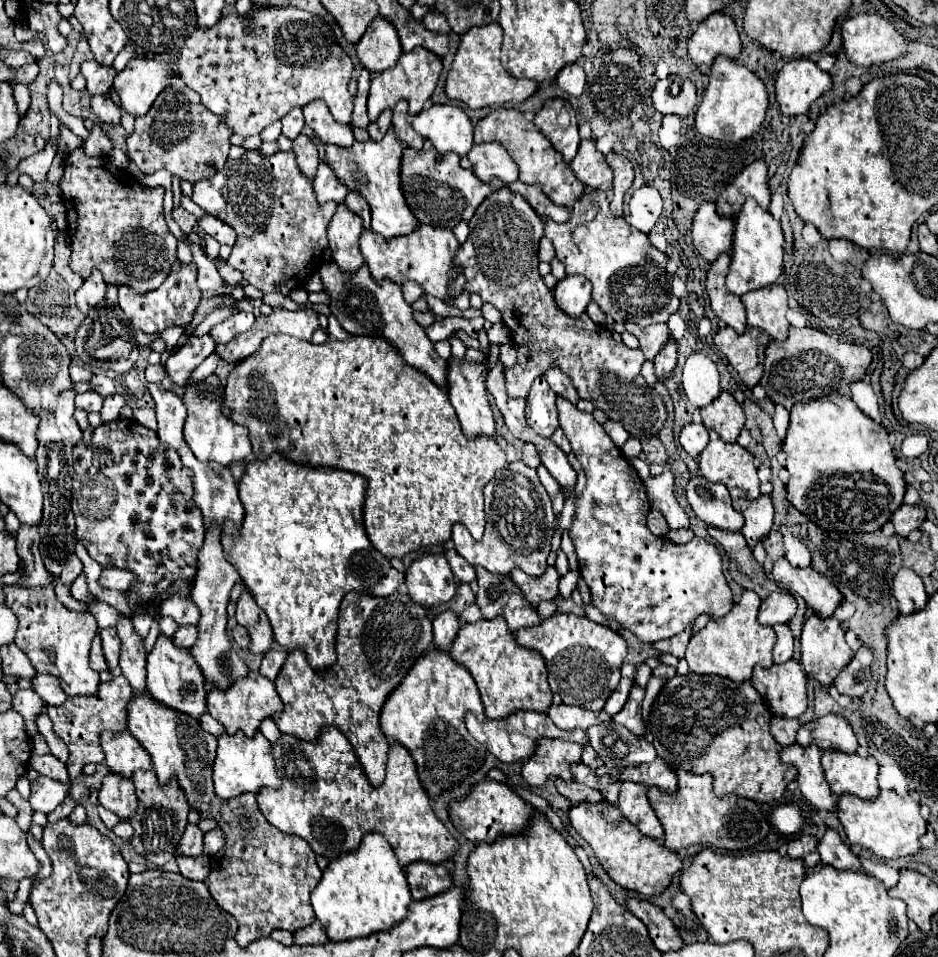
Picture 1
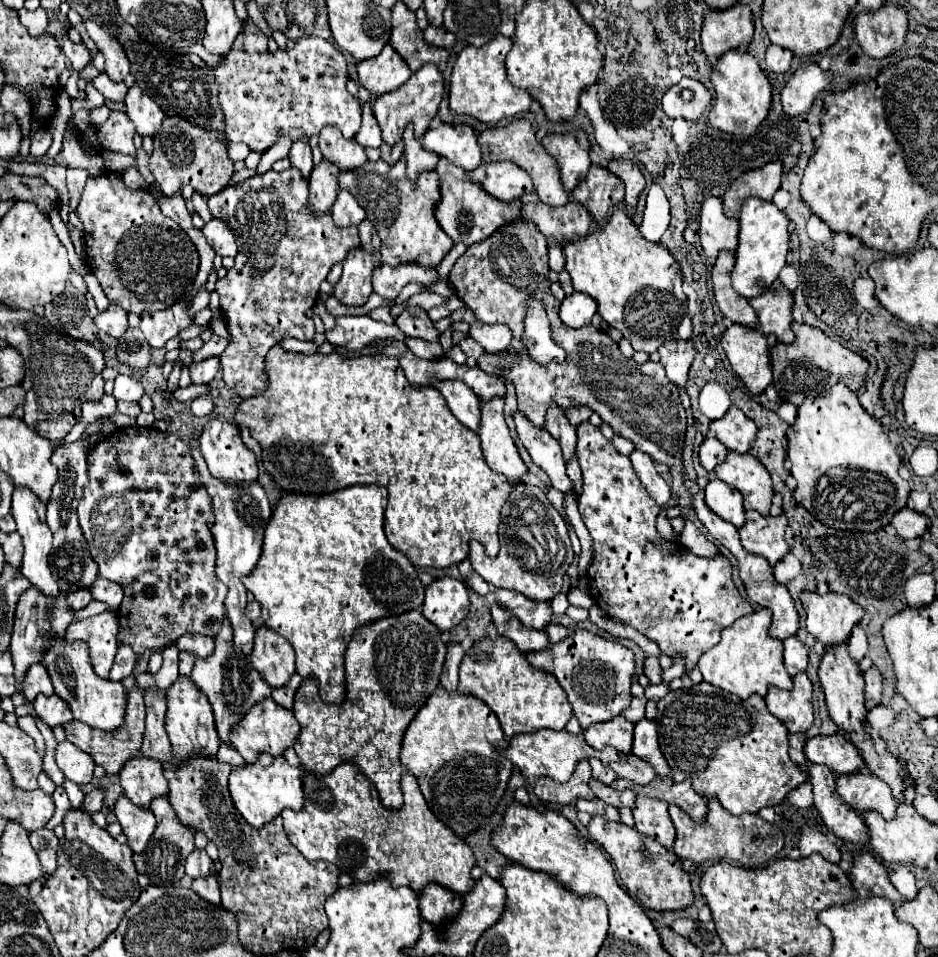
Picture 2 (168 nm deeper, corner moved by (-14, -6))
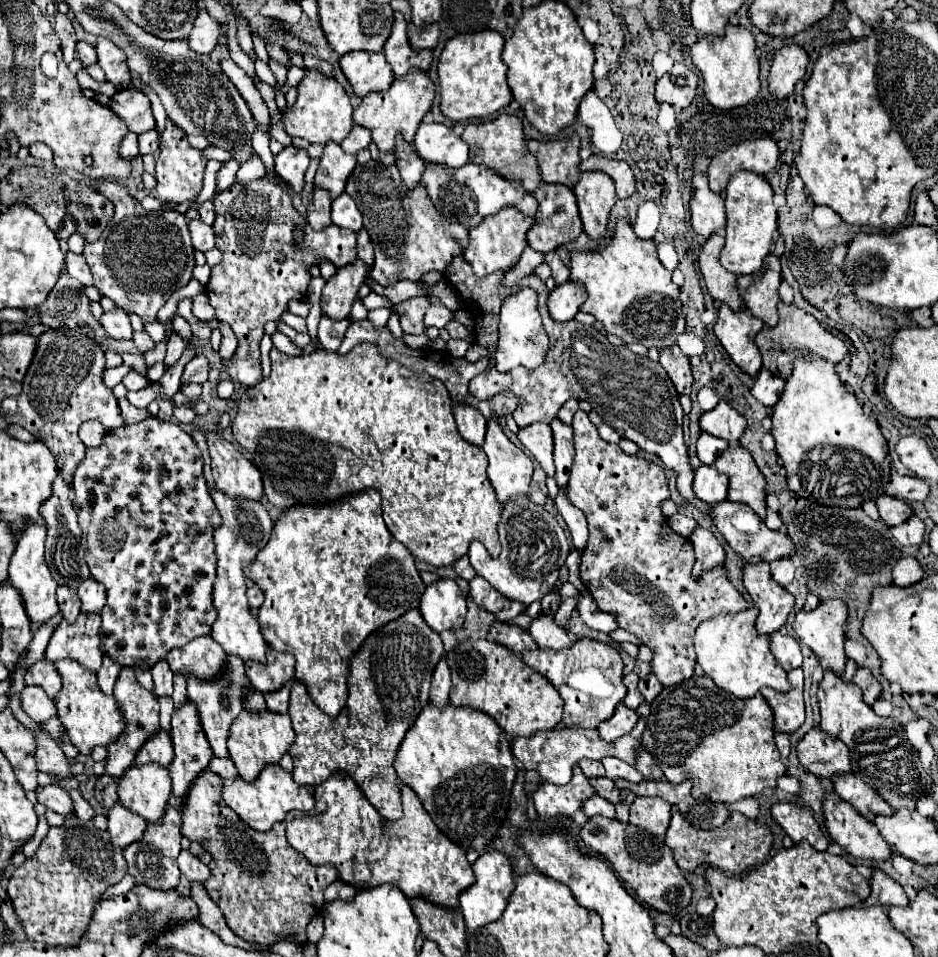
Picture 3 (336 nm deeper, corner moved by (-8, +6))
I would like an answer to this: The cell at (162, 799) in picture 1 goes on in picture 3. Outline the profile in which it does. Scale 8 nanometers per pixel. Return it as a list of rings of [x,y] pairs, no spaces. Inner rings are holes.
[[[168,804],[162,822],[150,822],[142,840],[124,848],[128,872],[136,878],[138,884],[146,884],[146,886],[156,888],[156,890],[170,890],[170,888],[178,886],[180,870],[178,870],[178,864],[176,864],[176,858],[182,850],[182,846],[180,846],[180,840],[182,840],[180,824],[182,824],[182,818],[180,818],[178,808]]]

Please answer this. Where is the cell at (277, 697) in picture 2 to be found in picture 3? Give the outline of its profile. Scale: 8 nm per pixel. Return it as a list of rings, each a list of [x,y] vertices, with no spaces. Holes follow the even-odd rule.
[[[294,678],[292,682],[288,682],[286,686],[282,686],[282,690],[276,690],[274,694],[264,694],[266,698],[266,706],[268,710],[272,712],[288,712],[288,694],[290,694],[290,686],[294,684]]]

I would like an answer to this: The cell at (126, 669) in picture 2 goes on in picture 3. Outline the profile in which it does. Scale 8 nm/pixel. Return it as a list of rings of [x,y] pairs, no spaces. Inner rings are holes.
[[[104,658],[102,668],[96,672],[96,676],[98,676],[100,688],[102,688],[106,694],[112,694],[114,682],[116,682],[120,670],[122,670],[122,666],[114,666],[114,662],[110,662],[110,658]]]

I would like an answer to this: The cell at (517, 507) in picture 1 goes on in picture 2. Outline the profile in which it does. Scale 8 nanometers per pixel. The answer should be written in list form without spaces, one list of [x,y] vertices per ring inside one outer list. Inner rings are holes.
[[[520,484],[510,492],[502,510],[500,546],[498,558],[488,558],[480,542],[470,542],[472,568],[486,582],[496,588],[520,592],[532,602],[548,602],[560,592],[562,578],[574,560],[574,552],[562,516],[538,486]]]

